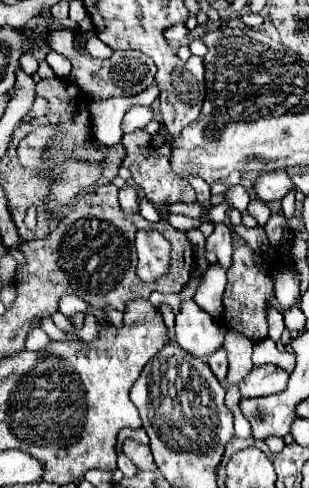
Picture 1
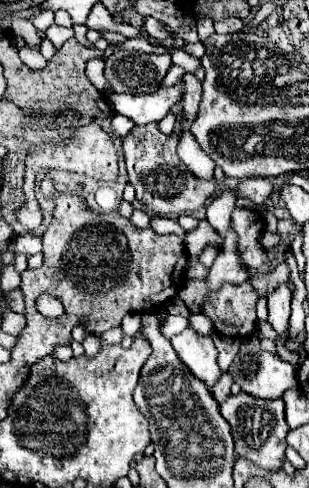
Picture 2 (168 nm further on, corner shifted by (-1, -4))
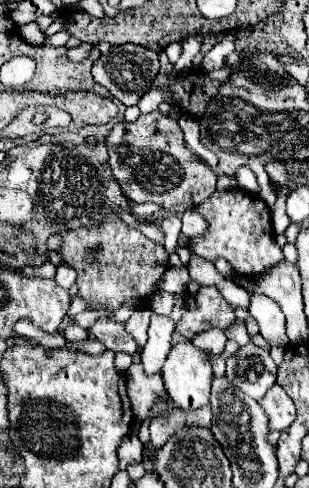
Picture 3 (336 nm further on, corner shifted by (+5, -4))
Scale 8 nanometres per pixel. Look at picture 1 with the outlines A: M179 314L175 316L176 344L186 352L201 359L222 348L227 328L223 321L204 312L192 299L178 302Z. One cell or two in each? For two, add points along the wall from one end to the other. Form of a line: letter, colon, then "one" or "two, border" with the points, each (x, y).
A: one

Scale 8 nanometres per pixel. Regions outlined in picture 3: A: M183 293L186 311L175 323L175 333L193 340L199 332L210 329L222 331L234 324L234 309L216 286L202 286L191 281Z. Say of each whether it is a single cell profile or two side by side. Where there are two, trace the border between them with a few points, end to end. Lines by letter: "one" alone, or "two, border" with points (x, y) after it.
A: one

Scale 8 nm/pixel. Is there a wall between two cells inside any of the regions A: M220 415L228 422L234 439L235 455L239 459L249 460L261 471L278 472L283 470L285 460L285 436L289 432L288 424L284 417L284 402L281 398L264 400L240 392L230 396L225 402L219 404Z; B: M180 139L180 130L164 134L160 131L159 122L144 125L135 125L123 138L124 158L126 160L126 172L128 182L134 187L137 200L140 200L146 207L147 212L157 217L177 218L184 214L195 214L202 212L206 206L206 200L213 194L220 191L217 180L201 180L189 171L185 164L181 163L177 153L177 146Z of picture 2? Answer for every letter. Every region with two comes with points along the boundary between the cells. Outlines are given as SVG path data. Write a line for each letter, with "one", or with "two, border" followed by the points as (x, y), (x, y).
A: one
B: one

